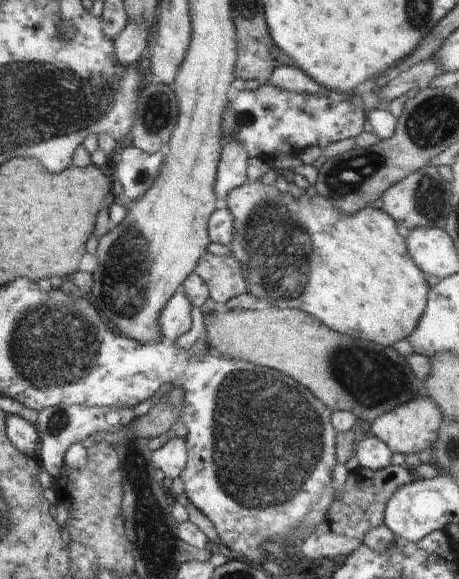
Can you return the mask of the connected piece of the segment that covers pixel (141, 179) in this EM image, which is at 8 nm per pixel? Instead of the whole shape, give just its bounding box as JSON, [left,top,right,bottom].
[113,144,165,200]

